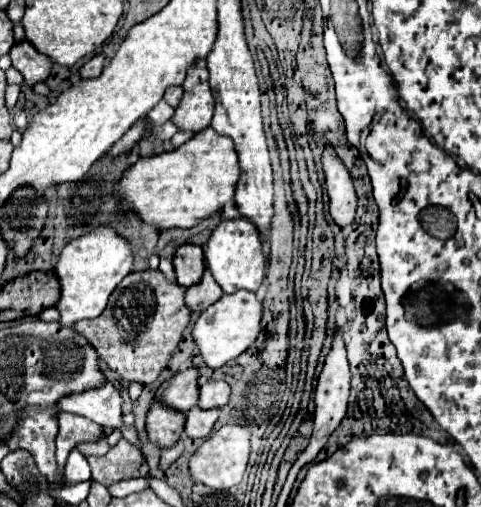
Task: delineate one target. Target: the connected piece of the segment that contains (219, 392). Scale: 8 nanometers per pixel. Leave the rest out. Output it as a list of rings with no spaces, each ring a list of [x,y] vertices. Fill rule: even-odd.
[[[202,380],[200,384],[200,408],[220,408],[230,400],[230,386],[224,380]]]

